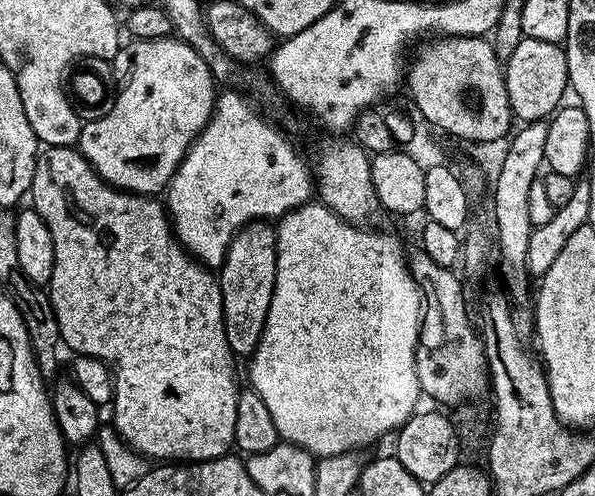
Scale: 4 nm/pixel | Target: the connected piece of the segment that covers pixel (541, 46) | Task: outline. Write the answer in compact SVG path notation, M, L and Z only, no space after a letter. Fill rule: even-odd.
M523 37L519 46L512 55L504 61L506 74L506 86L508 87L508 99L510 100L510 112L519 122L546 121L563 104L562 96L568 93L570 76L568 75L568 63L566 51L561 44L553 45L540 39Z

